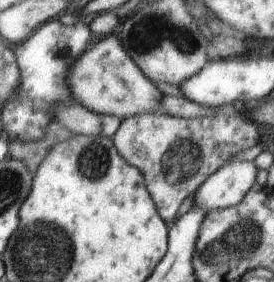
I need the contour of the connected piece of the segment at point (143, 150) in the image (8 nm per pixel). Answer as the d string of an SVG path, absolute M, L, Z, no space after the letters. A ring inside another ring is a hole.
M232 103L201 118L172 117L159 112L129 116L121 120L111 137L117 152L143 173L159 216L171 226L185 198L240 151L258 144L258 132L258 125L249 118L244 105Z

